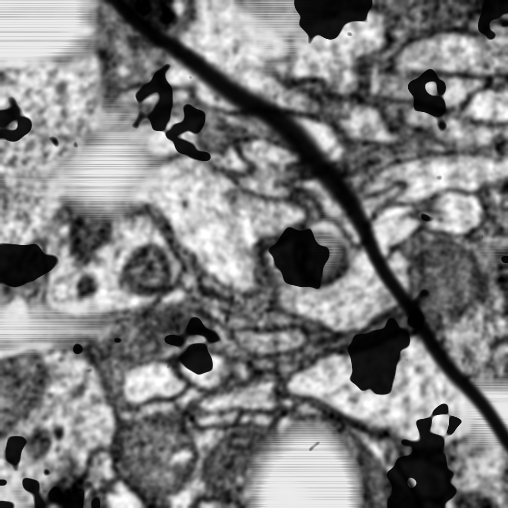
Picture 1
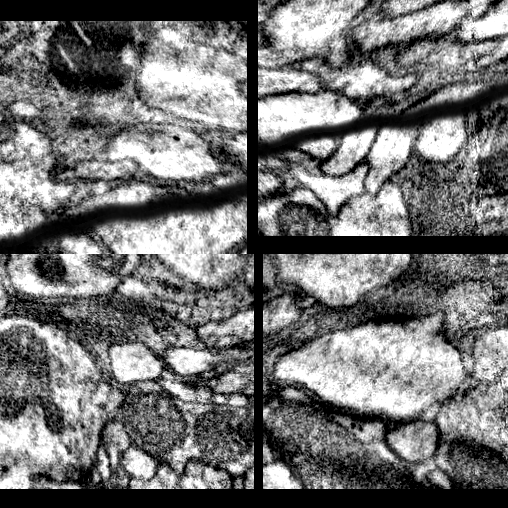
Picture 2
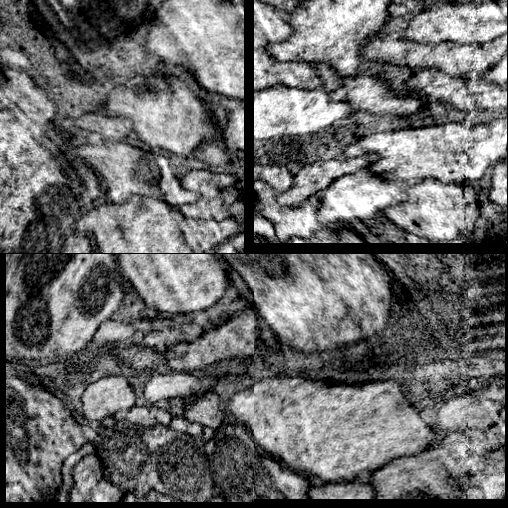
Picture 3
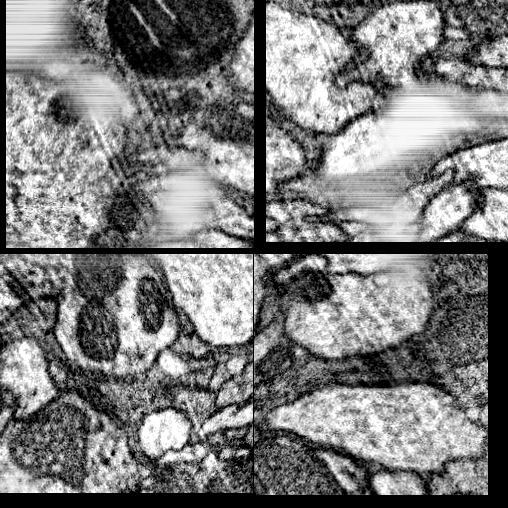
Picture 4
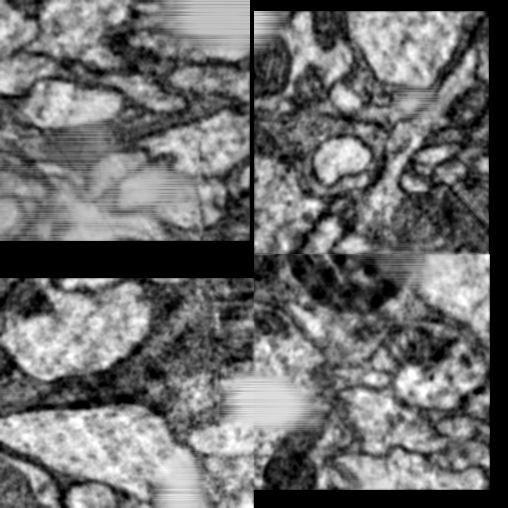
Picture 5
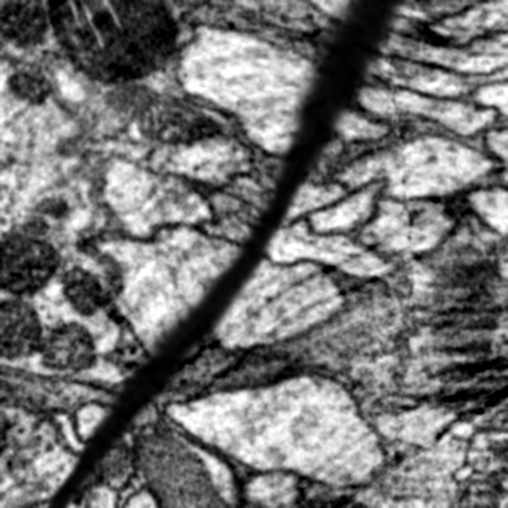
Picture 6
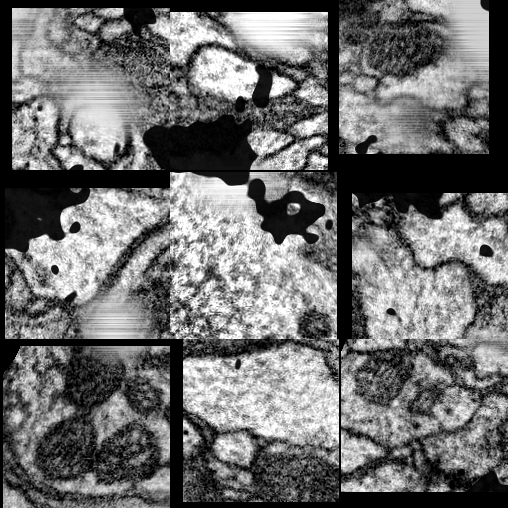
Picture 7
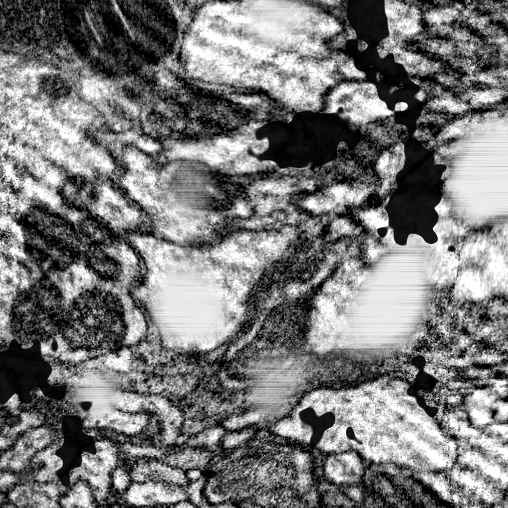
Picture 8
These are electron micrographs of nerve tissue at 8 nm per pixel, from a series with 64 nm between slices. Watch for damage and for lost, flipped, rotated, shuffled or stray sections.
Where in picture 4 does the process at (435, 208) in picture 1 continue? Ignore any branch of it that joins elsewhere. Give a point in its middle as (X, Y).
(501, 213)

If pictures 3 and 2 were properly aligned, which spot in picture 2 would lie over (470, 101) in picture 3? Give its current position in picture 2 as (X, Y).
(474, 52)

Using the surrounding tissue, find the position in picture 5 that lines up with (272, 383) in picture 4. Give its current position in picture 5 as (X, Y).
(470, 129)

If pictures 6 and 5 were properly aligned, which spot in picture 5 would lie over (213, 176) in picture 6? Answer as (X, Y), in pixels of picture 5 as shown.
(457, 403)

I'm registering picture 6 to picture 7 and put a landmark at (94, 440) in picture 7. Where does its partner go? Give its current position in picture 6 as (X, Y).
(35, 324)

